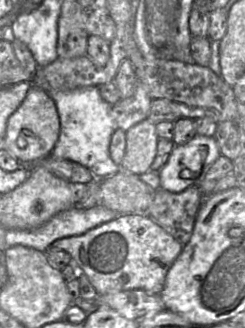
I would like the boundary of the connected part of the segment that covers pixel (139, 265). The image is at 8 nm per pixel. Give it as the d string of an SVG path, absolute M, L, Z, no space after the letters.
M121 214L82 235L58 239L50 248L67 252L78 272L88 278L98 295L138 289L159 295L164 287L167 272L183 246L146 214Z

